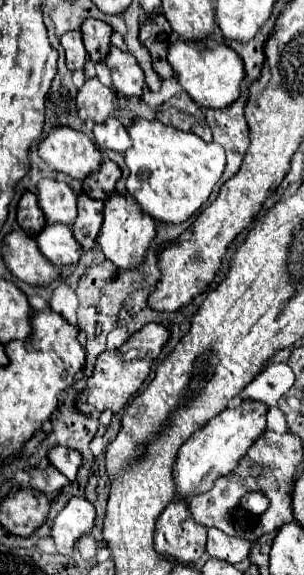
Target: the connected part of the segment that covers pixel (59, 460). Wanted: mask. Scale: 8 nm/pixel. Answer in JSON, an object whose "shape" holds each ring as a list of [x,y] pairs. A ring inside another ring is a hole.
{"shape":[[[55,445],[55,447],[49,449],[47,457],[49,457],[49,463],[51,463],[53,467],[57,467],[69,481],[75,479],[77,471],[79,471],[79,467],[81,467],[81,455],[79,455],[77,451],[71,451],[71,449],[67,449],[67,447]]]}

